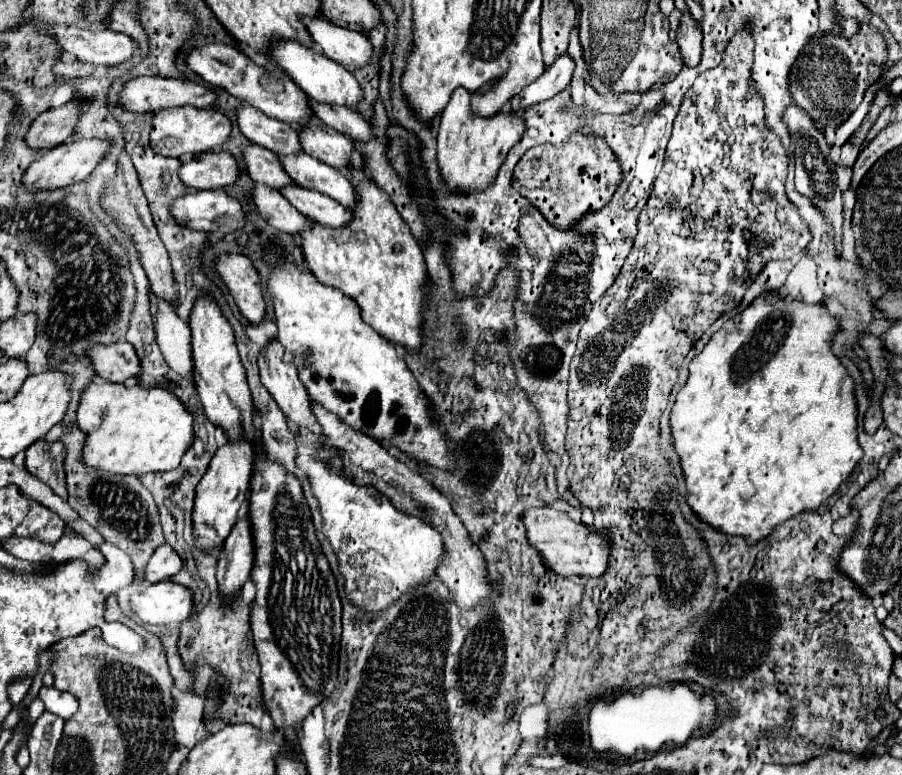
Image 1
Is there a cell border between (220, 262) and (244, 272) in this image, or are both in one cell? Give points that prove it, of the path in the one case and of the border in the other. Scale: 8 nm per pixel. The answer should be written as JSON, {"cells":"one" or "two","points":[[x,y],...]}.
{"cells":"one","points":[[232,264]]}

